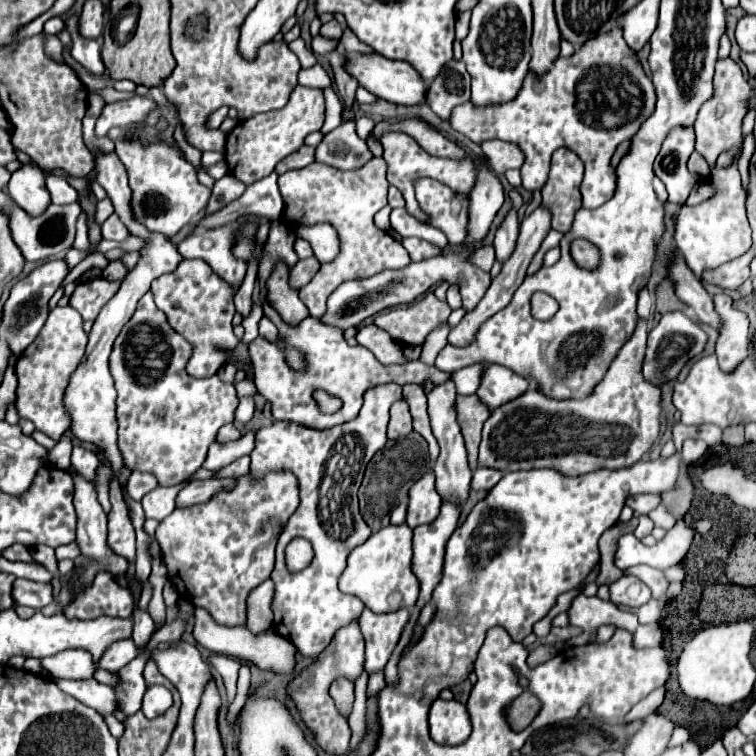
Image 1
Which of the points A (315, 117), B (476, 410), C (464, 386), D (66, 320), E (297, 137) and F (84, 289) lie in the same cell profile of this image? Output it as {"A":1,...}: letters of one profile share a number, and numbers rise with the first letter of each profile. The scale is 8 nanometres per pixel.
{"A":1,"B":2,"C":3,"D":4,"E":1,"F":5}

